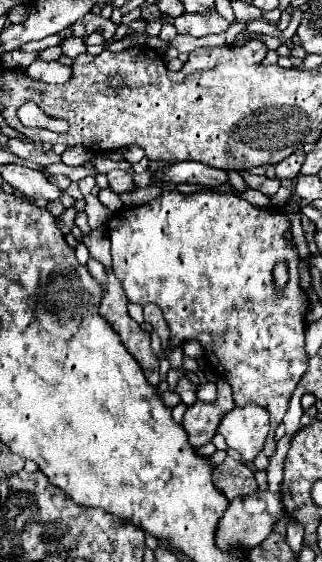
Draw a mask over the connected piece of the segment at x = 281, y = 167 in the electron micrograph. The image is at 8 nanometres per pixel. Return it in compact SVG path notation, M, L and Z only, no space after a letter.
M300 149L300 151L294 151L290 157L286 157L284 161L280 161L280 163L276 165L276 175L278 175L278 179L282 179L282 177L294 179L294 177L300 173L300 167L302 167L304 159L306 159L306 153Z

